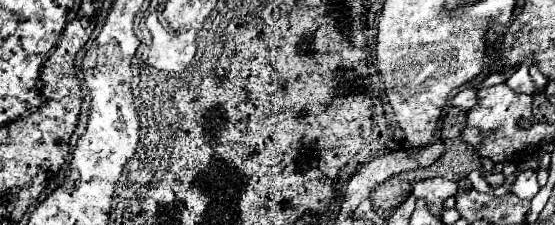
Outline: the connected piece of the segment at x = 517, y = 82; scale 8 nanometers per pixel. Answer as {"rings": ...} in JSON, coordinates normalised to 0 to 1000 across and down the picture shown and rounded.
{"rings":[[[951,253],[924,329],[914,351],[912,373],[928,409],[950,422],[964,413],[964,373],[953,329],[953,298],[962,276],[962,253]]]}

